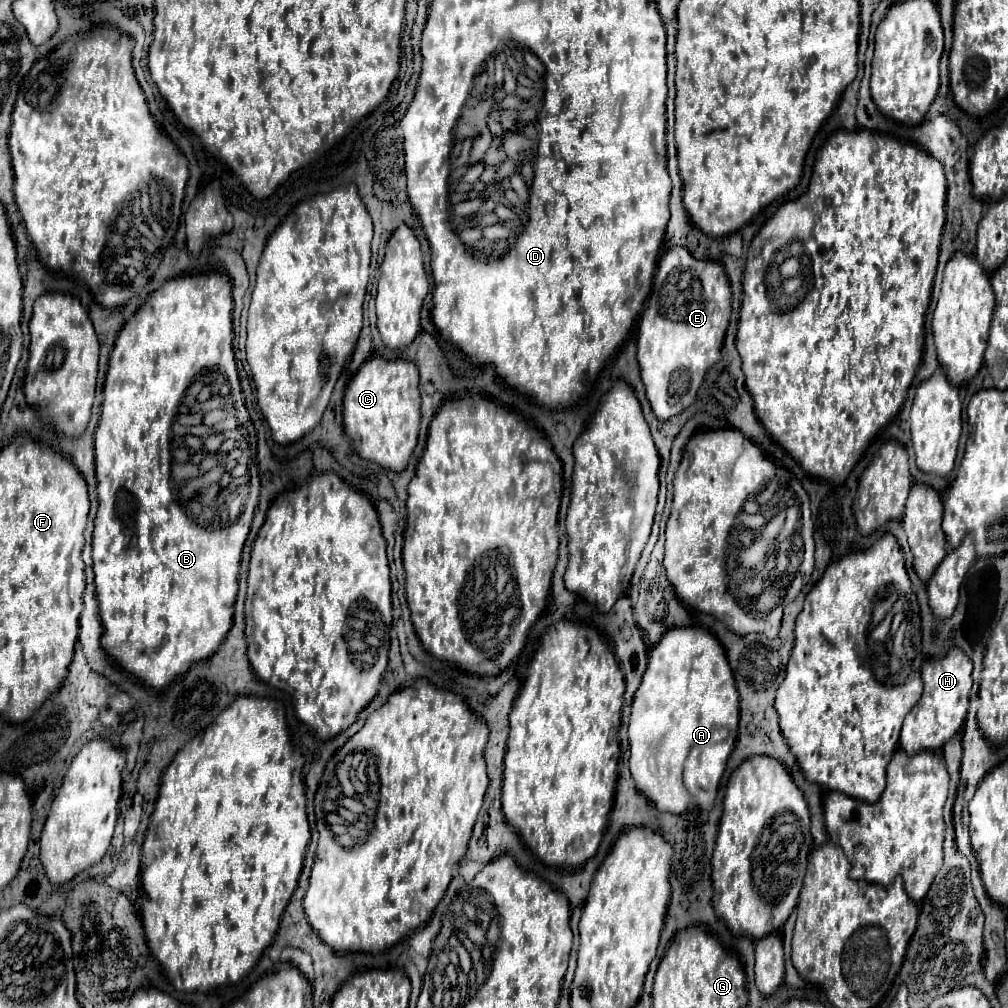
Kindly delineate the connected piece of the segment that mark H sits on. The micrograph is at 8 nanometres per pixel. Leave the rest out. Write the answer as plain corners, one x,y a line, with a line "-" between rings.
952,647
942,659
930,659
922,665
924,693
914,709
906,715
900,735
900,747
908,753
914,751
940,751
948,739
952,739
964,725
968,711
968,697
972,689
972,661
964,651

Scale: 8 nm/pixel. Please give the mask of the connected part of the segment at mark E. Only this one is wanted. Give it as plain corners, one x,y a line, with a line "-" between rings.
672,247
658,263
652,291
646,299
644,311
638,321
638,363
642,371
642,381
646,385
646,397
658,415
658,419
670,419
696,399
698,387
704,381
706,371
720,361
720,347
732,313
732,291
730,281
716,261
696,259
684,247

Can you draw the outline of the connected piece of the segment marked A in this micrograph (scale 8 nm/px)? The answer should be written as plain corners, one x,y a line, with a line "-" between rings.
674,627
652,647
648,667
632,701
628,741
630,771
644,797
654,801
660,811
682,813
690,803
710,809
726,761
732,753
738,731
738,691
728,657
720,641
702,627

